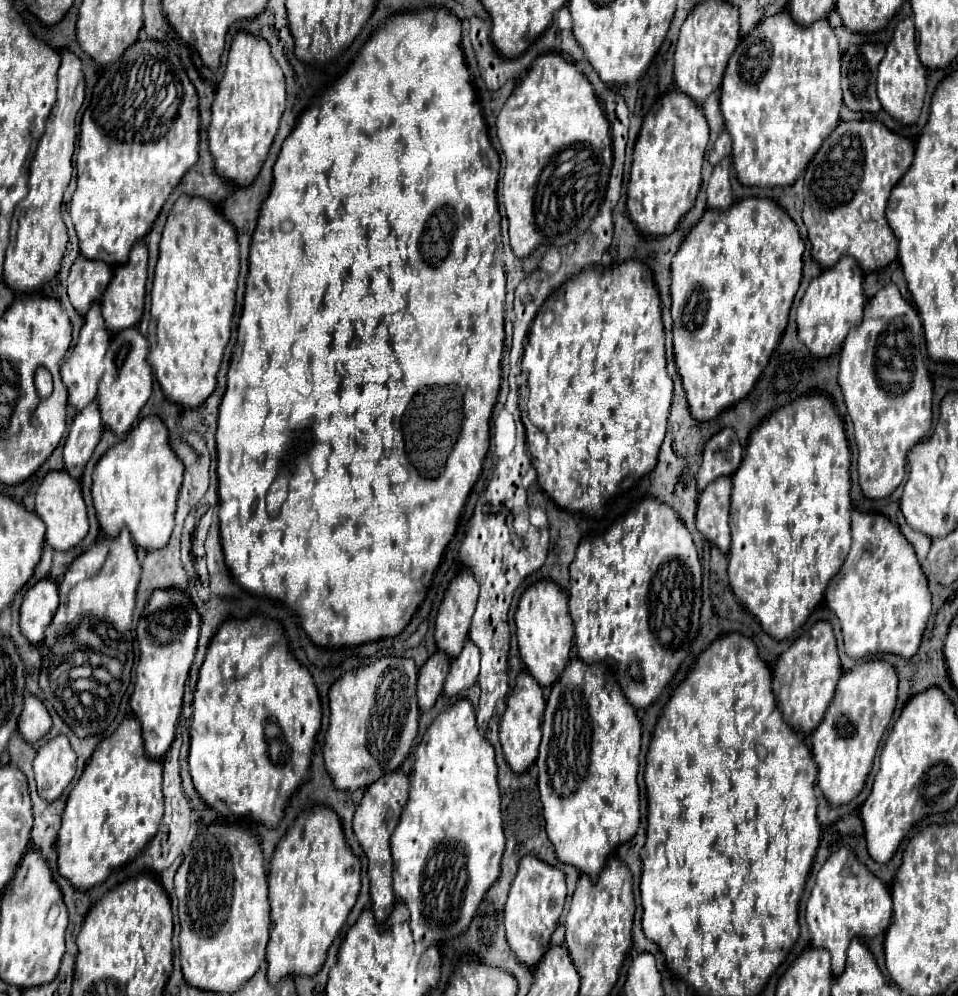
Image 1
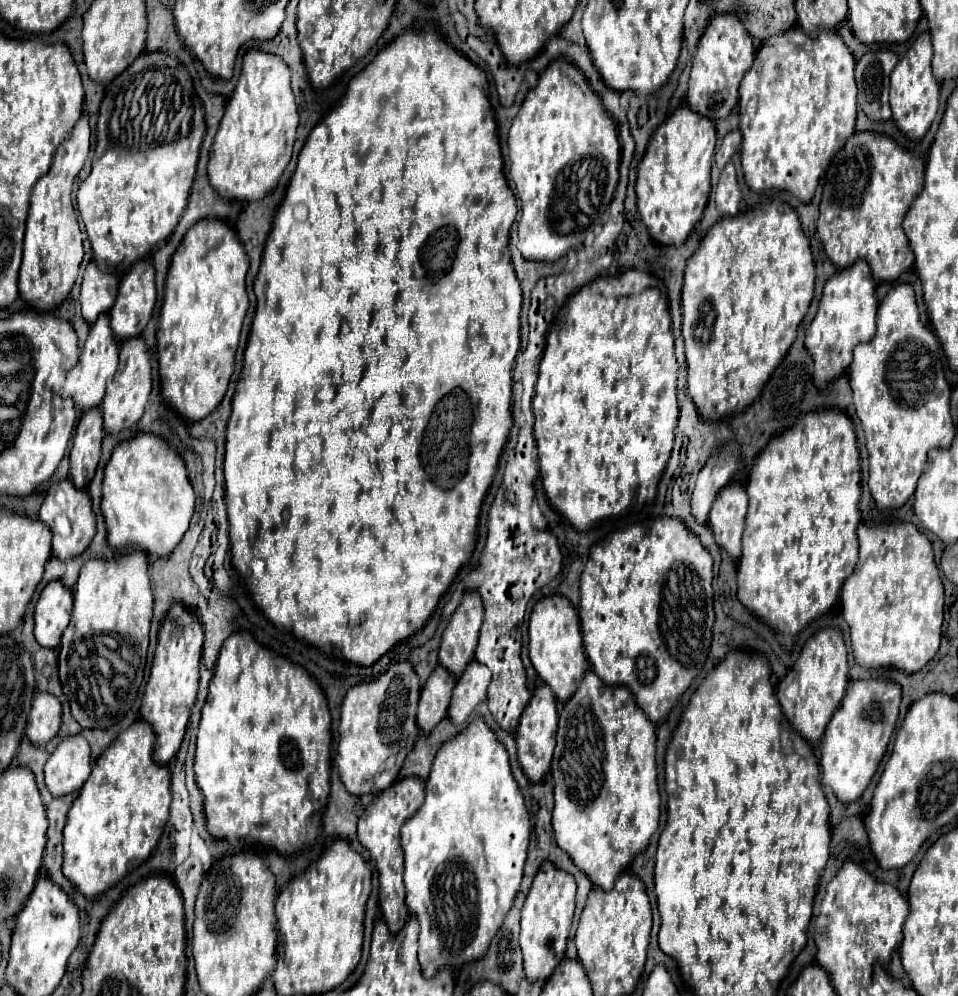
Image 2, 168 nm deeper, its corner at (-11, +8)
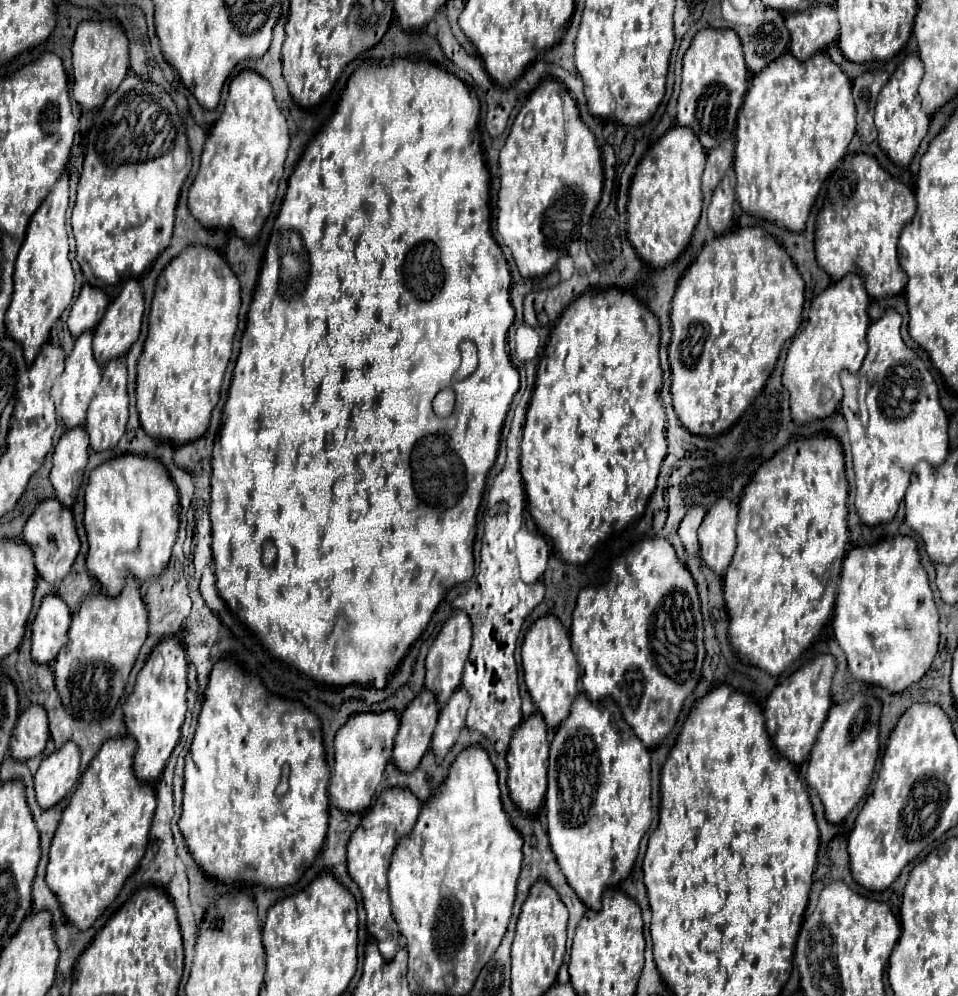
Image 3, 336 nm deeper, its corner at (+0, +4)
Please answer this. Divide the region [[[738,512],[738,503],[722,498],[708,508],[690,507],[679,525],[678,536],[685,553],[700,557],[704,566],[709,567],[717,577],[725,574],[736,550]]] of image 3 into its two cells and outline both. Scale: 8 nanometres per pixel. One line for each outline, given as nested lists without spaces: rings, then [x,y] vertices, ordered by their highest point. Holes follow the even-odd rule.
[[[724,498],[706,509],[698,529],[698,557],[717,577],[722,577],[736,550],[738,503]]]
[[[690,507],[679,525],[678,536],[685,549],[685,553],[692,557],[700,554],[700,544],[698,541],[698,529],[705,517],[706,507]]]

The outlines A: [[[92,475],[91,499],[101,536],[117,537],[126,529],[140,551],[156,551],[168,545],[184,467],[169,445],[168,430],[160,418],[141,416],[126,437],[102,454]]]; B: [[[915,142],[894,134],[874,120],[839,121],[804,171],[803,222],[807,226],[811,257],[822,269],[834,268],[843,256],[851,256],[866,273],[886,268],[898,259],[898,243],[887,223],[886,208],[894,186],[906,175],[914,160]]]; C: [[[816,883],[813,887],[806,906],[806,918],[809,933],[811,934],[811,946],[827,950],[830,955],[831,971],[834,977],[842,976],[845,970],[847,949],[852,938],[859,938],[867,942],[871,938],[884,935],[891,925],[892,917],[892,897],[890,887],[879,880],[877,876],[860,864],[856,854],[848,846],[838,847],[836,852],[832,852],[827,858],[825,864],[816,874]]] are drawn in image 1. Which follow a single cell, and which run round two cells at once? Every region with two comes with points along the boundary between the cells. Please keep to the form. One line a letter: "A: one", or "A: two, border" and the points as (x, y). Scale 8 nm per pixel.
A: one
B: one
C: one

